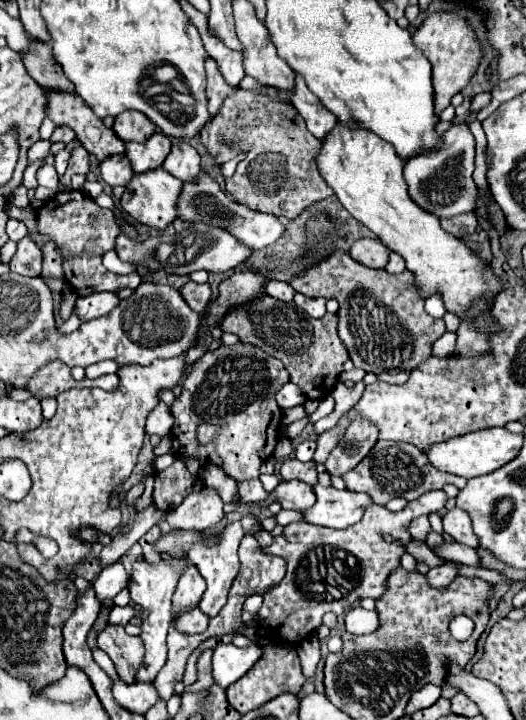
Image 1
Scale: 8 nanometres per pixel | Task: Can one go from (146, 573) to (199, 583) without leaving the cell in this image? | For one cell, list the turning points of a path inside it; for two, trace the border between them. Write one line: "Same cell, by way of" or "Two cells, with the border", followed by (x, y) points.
Two cells, with the border (174, 619), (171, 614), (172, 597), (173, 594), (176, 592), (178, 581), (181, 579), (182, 573), (186, 572), (186, 569), (189, 567), (190, 563)

